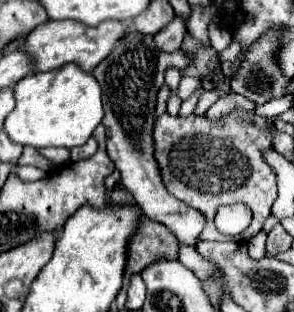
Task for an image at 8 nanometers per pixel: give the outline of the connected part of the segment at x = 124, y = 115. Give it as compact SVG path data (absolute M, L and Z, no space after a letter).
M127 32L113 48L113 52L101 60L97 64L97 68L93 70L93 76L97 78L97 82L103 88L103 108L105 108L105 116L103 116L103 126L107 130L107 152L111 156L111 160L115 162L117 170L121 172L121 184L133 194L135 202L139 204L139 208L143 210L143 214L151 220L157 220L161 224L165 224L169 230L173 230L179 238L181 244L189 244L195 246L197 244L197 236L205 226L205 218L201 216L201 212L197 212L195 208L189 208L187 204L181 204L179 200L175 200L175 196L169 196L169 192L165 190L165 186L161 184L161 172L157 168L157 162L153 160L153 124L155 124L155 98L159 88L165 84L165 70L167 68L178 67L179 70L185 68L185 58L183 52L163 52L155 46L153 36L145 36L141 32Z

